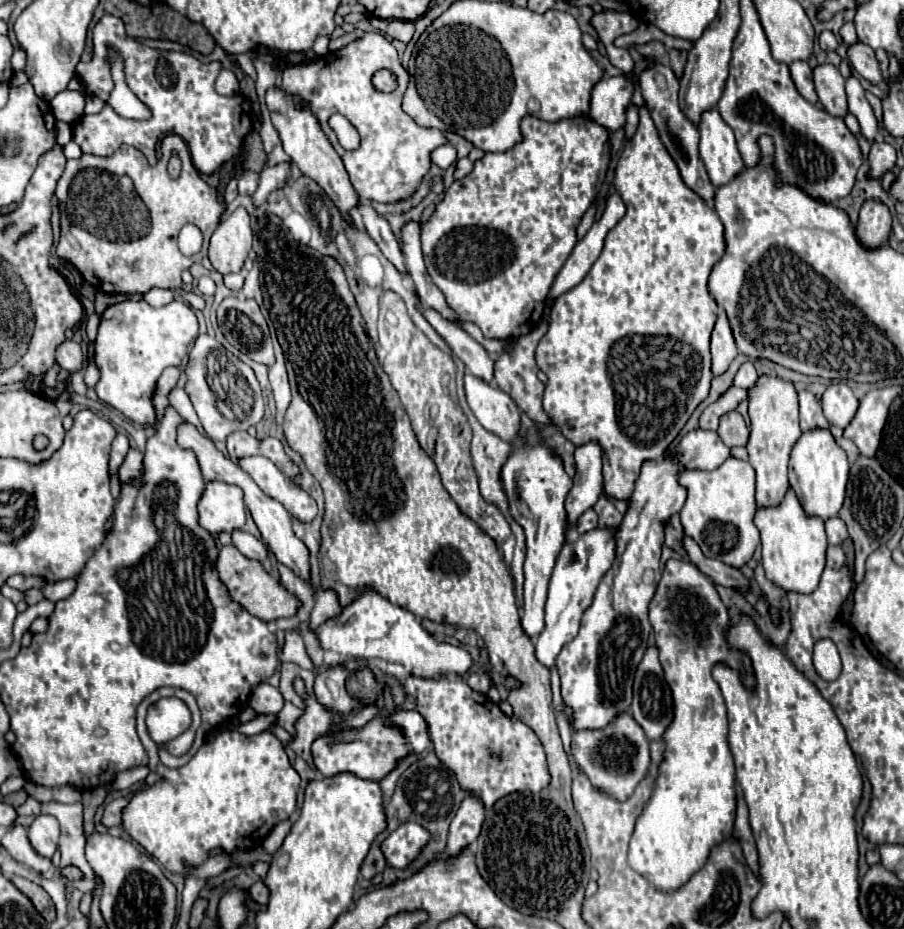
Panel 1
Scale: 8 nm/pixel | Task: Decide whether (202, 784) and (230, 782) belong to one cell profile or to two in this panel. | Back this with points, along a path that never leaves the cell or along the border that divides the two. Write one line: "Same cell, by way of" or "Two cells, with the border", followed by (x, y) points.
Same cell, by way of (216, 786)

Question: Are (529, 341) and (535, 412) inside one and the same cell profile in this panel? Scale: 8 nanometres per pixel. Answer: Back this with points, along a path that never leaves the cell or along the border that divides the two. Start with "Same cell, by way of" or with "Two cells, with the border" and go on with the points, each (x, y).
Same cell, by way of (524, 358), (508, 374), (518, 392), (528, 400)

